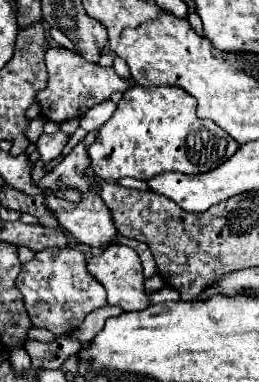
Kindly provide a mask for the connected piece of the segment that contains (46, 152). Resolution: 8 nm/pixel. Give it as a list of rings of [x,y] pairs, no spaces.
[[[54,132],[54,134],[42,134],[36,142],[40,154],[42,154],[42,160],[44,162],[50,162],[54,158],[58,158],[64,150],[64,146],[68,144],[70,136],[64,134],[64,132]]]

